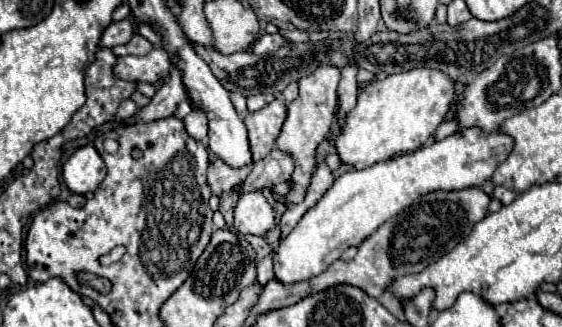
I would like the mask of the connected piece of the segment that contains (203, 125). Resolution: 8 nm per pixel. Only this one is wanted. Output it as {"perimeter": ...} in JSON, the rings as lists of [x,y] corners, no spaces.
{"perimeter":[[[194,108],[186,118],[184,118],[184,124],[186,124],[186,132],[200,140],[200,142],[208,142],[208,116],[204,110],[200,108]]]}

